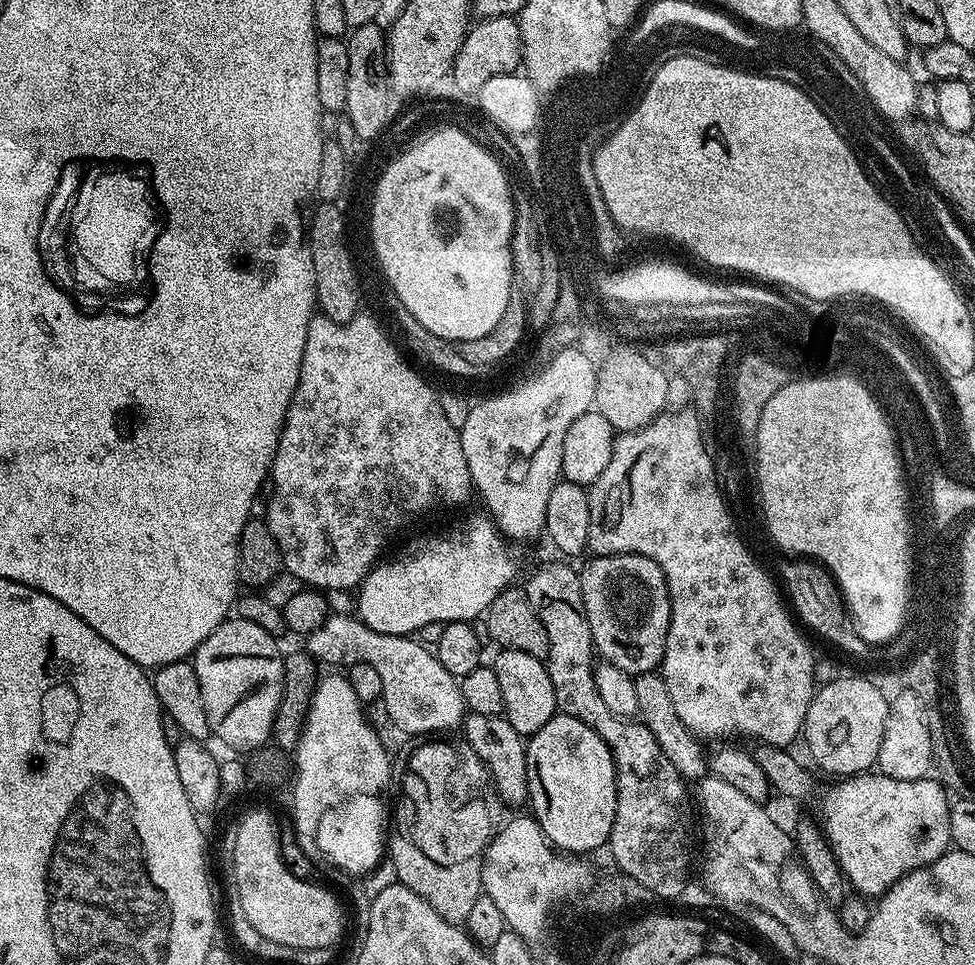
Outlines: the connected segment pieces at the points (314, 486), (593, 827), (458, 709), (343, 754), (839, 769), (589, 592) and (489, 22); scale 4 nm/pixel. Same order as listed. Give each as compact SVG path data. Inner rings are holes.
M323 314L313 315L310 326L306 330L306 350L302 354L302 370L298 378L298 386L294 390L294 398L286 412L278 450L272 459L270 473L272 497L268 500L268 516L266 515L270 534L274 534L280 552L284 555L283 571L287 575L298 578L301 585L311 586L316 590L327 590L329 593L340 592L343 588L359 589L360 583L367 578L368 573L383 557L380 555L383 554L388 539L398 535L400 528L406 527L415 516L420 516L423 512L432 512L435 508L460 508L471 496L474 496L470 466L466 466L466 454L462 454L459 431L442 430L438 436L430 438L432 426L446 428L450 426L450 422L446 419L446 414L438 414L434 420L426 420L434 424L418 424L416 420L418 392L428 392L428 389L424 388L424 385L421 385L415 377L408 375L407 369L402 369L396 352L386 350L384 339L380 332L377 332L372 320L351 320L337 326L331 324L330 319Z
M557 714L550 718L550 722L546 722L546 726L542 726L542 730L538 730L534 735L527 737L526 766L528 767L528 800L530 801L530 805L532 804L530 812L540 824L540 829L544 831L545 836L548 837L549 844L568 854L584 854L580 852L592 852L595 848L600 847L603 849L608 843L608 835L612 832L614 818L616 817L616 807L618 806L618 793L616 792L616 758L606 746L603 738L590 726L586 726L586 722L582 722L573 716Z
M332 614L329 618L309 635L304 645L308 654L319 663L330 664L332 668L349 668L354 665L366 663L374 666L378 671L383 684L383 694L381 698L385 700L390 718L390 723L394 728L406 734L442 734L444 730L456 729L463 723L466 715L464 699L462 698L460 683L457 677L452 676L440 662L435 653L416 642L413 637L402 635L378 634L371 631L369 627L355 615L346 616L344 614Z
M336 670L328 673L329 676L321 675L317 679L294 753L290 812L292 816L300 812L300 824L312 824L316 812L320 812L328 800L344 796L344 792L368 792L368 788L380 788L384 776L392 778L390 752L388 754L380 741L381 733L368 721L365 705L358 694L354 694L354 686L347 675Z
M840 674L821 683L812 693L802 729L802 740L808 743L813 762L822 771L836 776L832 778L858 776L869 771L875 765L882 746L889 703L883 690L864 676Z
M634 554L592 556L584 562L584 568L579 569L580 585L584 595L586 618L592 627L592 646L595 655L603 663L613 664L618 670L627 672L633 678L639 676L641 672L657 671L664 660L672 613L672 599L658 562Z
M489 16L476 23L469 27L464 36L450 73L450 80L456 83L458 91L472 94L478 94L490 78L513 75L521 67L524 55L520 21L516 16Z

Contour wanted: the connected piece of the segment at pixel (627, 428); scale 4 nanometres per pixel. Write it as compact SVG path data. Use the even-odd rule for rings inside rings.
M616 352L600 372L594 408L603 414L617 433L639 432L665 410L663 396L664 380L659 379L658 371L651 364L645 364L644 359L633 355L633 352Z

